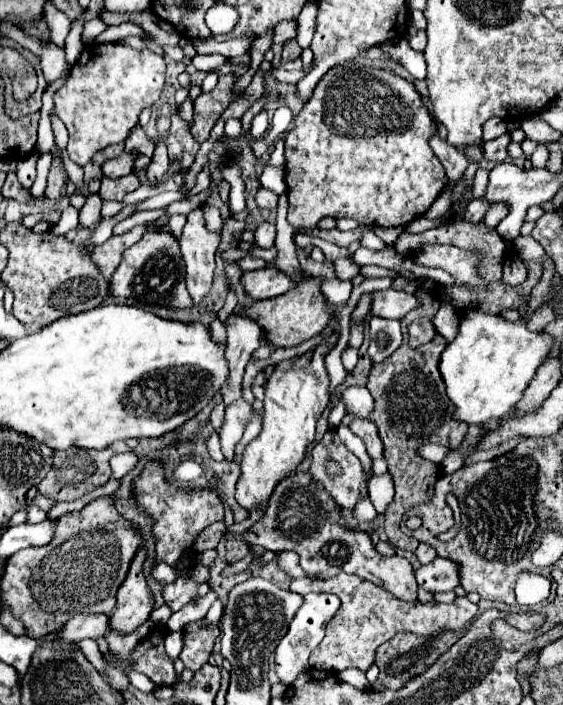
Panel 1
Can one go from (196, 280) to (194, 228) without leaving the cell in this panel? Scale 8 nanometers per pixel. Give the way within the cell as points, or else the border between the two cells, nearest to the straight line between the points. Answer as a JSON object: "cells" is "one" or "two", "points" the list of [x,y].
{"cells":"one","points":[[200,276]]}

